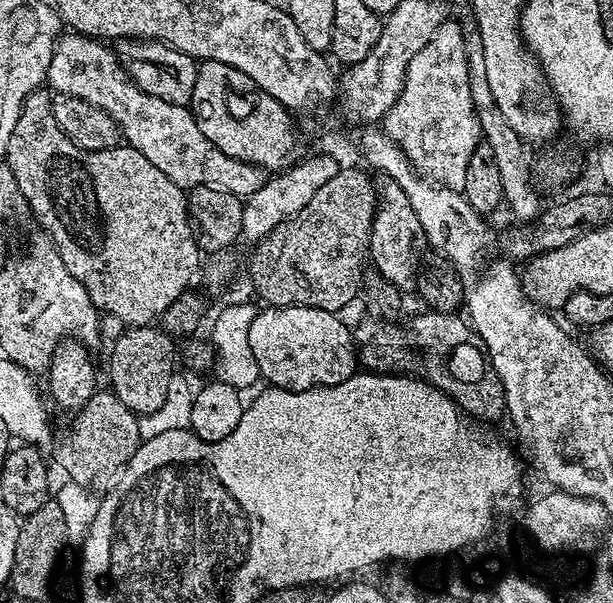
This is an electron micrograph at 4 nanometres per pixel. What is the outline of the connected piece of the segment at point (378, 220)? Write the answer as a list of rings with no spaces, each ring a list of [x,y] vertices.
[[[380,175],[375,178],[374,184],[379,204],[373,215],[367,252],[370,254],[370,261],[372,257],[373,263],[376,264],[376,273],[384,281],[397,287],[404,287],[416,277],[424,232],[418,223],[418,215],[414,215],[414,207],[410,207],[410,199],[406,199],[406,191],[402,191],[402,187],[394,183],[394,179]]]

